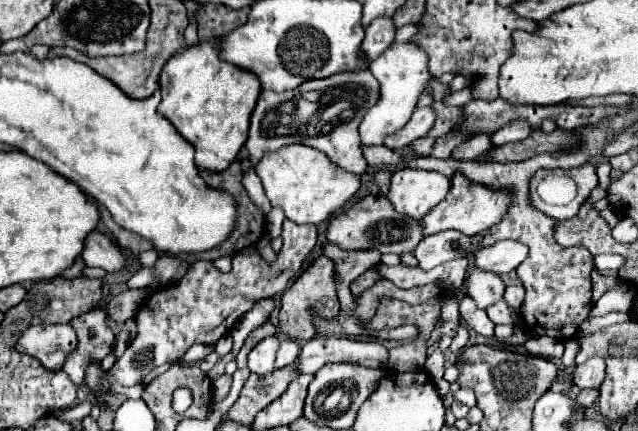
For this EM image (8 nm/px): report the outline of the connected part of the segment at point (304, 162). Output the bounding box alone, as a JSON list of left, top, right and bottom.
[255,144,361,224]

